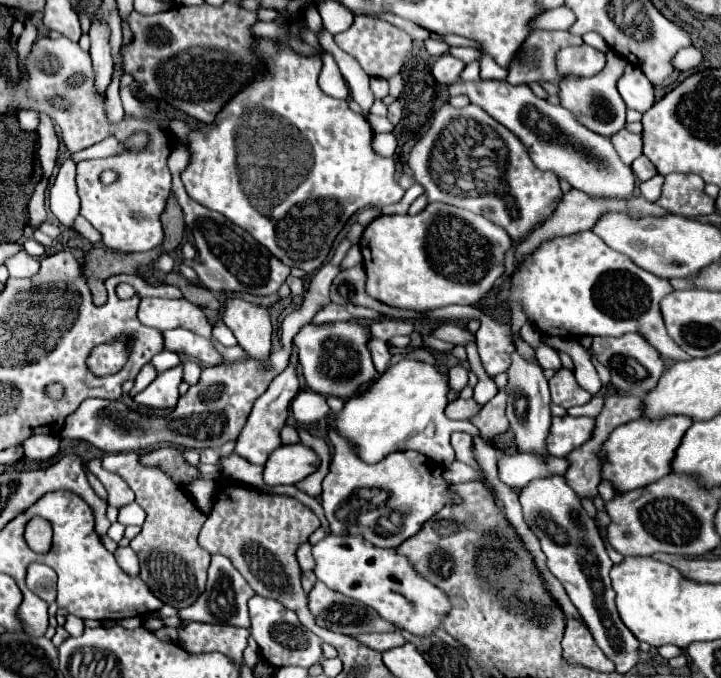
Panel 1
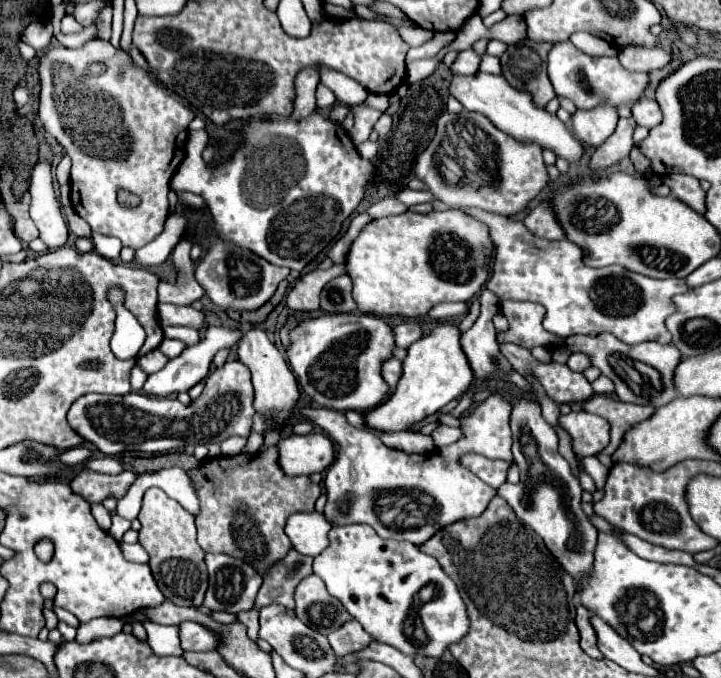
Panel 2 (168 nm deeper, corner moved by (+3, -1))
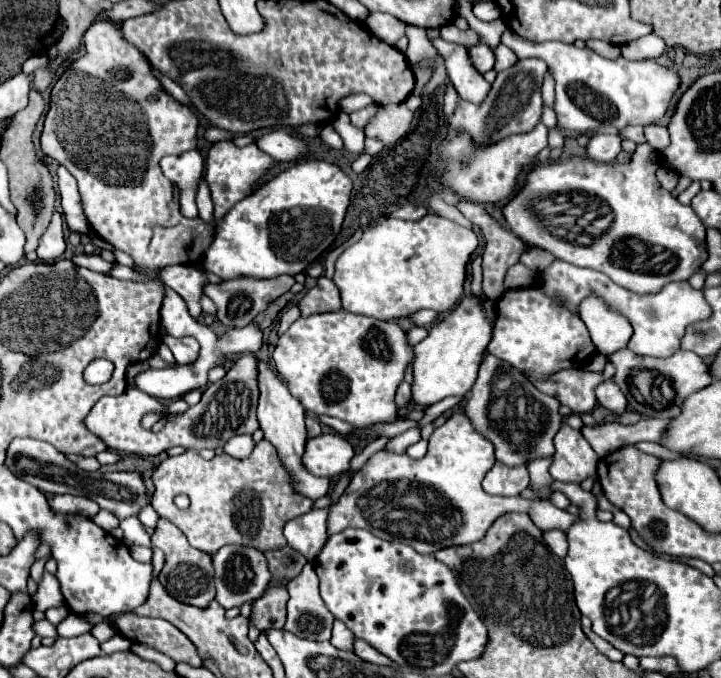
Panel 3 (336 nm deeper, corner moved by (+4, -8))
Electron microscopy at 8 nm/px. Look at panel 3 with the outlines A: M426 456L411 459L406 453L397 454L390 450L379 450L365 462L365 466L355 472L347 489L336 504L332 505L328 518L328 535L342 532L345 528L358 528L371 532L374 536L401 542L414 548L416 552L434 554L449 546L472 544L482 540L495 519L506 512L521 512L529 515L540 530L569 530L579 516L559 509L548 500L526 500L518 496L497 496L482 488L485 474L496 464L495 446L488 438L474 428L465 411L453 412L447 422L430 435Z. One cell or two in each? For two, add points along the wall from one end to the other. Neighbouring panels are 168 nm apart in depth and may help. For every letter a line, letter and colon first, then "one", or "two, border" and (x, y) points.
A: one

